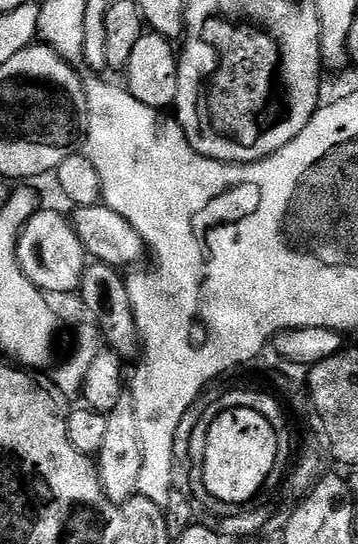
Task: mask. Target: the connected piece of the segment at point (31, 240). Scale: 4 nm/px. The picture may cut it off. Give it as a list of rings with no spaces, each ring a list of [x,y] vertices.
[[[39,209],[24,225],[24,229],[18,238],[18,260],[20,269],[24,269],[24,277],[32,281],[39,289],[46,292],[47,296],[66,295],[69,291],[77,292],[82,286],[82,274],[88,266],[88,256],[77,233],[74,232],[74,224],[69,218],[66,219],[58,211],[46,211]]]

